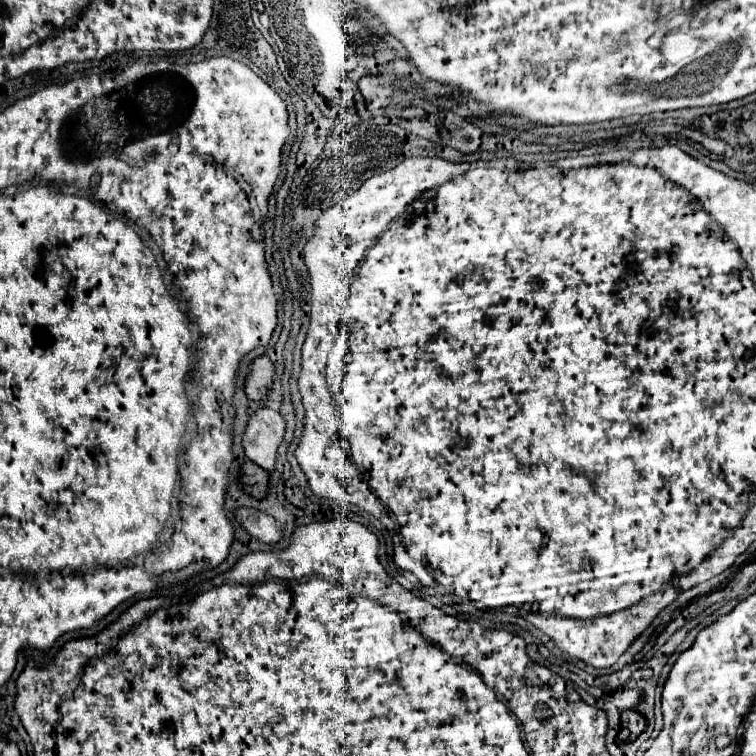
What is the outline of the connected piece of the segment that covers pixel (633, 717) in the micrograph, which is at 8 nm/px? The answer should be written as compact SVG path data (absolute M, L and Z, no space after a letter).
M623 711L621 713L621 725L627 727L633 737L639 737L639 733L645 729L645 717L637 711Z

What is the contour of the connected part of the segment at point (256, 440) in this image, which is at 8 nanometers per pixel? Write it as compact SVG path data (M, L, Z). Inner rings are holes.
M257 409L243 431L243 451L249 461L271 471L277 459L277 447L283 441L285 419L279 411L273 409Z

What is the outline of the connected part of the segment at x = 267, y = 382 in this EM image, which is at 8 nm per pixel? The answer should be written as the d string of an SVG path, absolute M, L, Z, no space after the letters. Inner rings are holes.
M267 355L257 357L251 365L249 365L249 375L245 379L245 395L247 399L259 401L265 399L267 391L271 389L273 383L273 363L269 361Z

